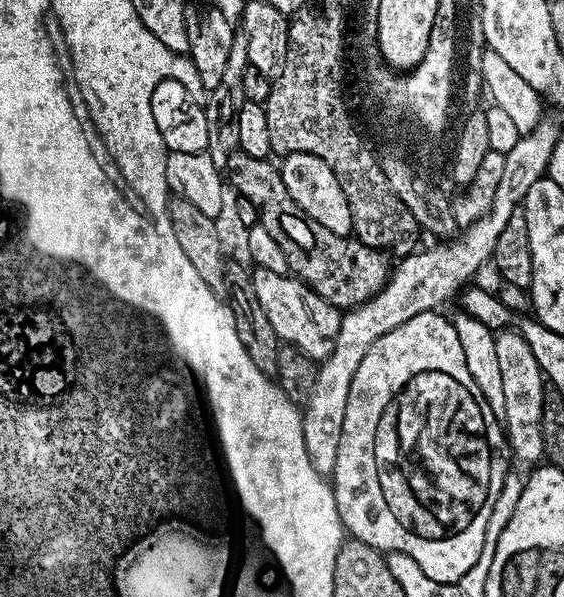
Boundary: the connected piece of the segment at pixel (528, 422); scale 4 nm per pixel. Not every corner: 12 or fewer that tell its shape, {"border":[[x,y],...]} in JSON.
{"border":[[496,331],[503,429],[521,462],[545,458],[538,351]]}

